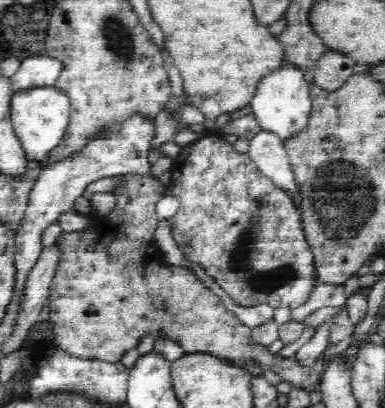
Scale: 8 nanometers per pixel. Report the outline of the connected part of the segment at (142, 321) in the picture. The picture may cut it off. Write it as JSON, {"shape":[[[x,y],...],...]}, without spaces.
{"shape":[[[120,174],[120,176],[116,176],[116,188],[114,188],[114,192],[111,193],[112,196],[116,198],[114,208],[112,208],[106,216],[98,216],[98,214],[90,212],[86,215],[88,219],[93,219],[90,220],[90,228],[86,228],[84,232],[80,233],[66,232],[58,238],[55,245],[57,246],[57,250],[59,250],[59,255],[57,256],[55,269],[53,270],[53,279],[49,286],[50,296],[48,296],[48,321],[51,324],[51,333],[54,337],[56,350],[61,350],[61,352],[65,352],[66,354],[70,354],[78,358],[115,363],[124,356],[124,352],[134,350],[134,348],[140,344],[140,340],[142,340],[144,336],[152,336],[154,340],[156,340],[156,338],[166,338],[166,340],[176,342],[178,346],[182,346],[182,350],[184,350],[185,354],[206,353],[214,355],[225,361],[237,363],[241,366],[243,364],[246,364],[246,366],[248,366],[248,364],[258,364],[262,370],[272,370],[272,372],[276,372],[276,374],[280,376],[281,382],[290,383],[293,388],[302,387],[310,392],[317,390],[319,376],[321,375],[322,370],[321,365],[317,365],[314,370],[304,370],[301,366],[296,364],[296,361],[292,356],[280,358],[272,354],[268,347],[261,346],[254,342],[251,338],[251,329],[240,323],[238,317],[231,310],[228,310],[223,300],[221,300],[220,295],[214,294],[210,288],[207,288],[202,283],[204,278],[201,275],[195,274],[187,267],[171,268],[171,266],[169,266],[162,258],[162,255],[157,250],[154,242],[155,231],[157,230],[159,222],[159,215],[158,211],[156,211],[156,206],[167,194],[167,188],[167,178],[158,180],[158,178],[152,178],[152,176],[142,174]]]}

